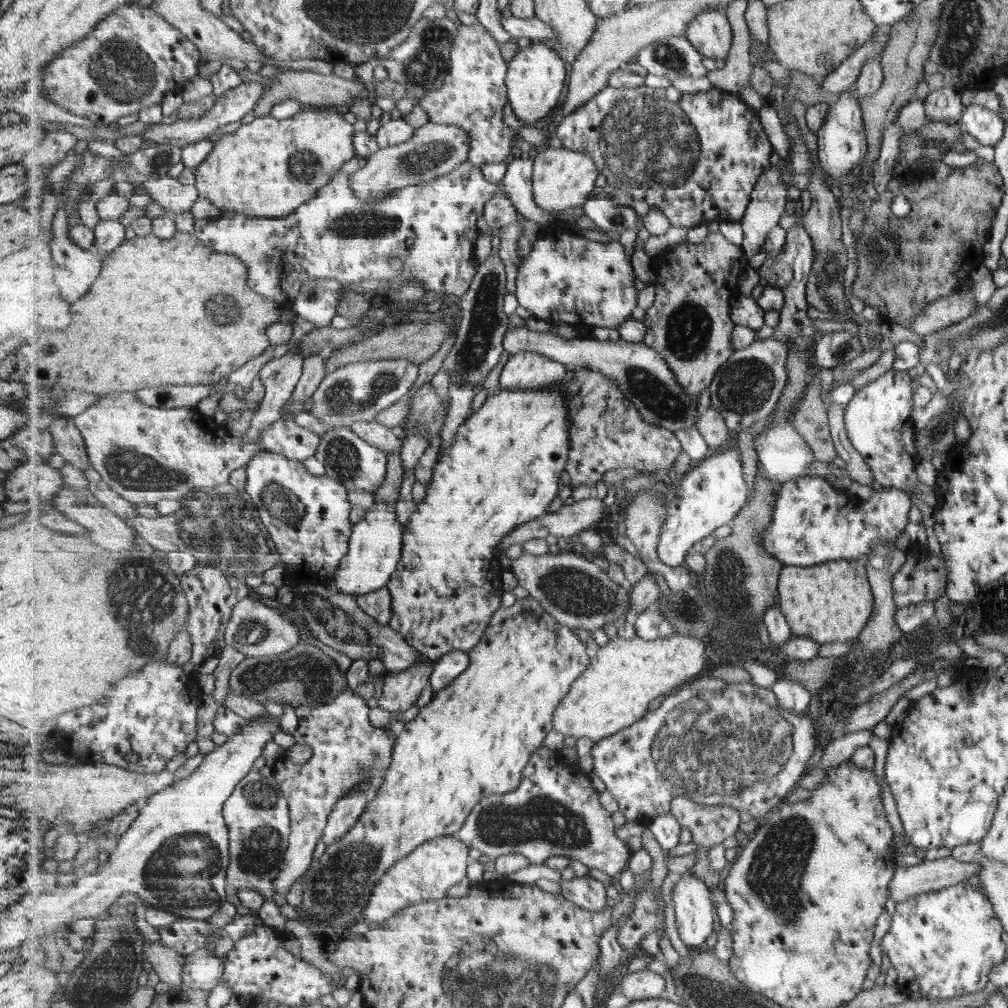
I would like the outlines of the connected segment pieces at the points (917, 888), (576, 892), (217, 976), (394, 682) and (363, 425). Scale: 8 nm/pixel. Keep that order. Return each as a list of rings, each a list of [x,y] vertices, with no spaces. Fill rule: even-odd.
[[[953,857],[939,858],[939,860],[927,860],[926,858],[912,866],[897,867],[893,880],[889,880],[889,898],[894,903],[904,902],[911,896],[917,896],[921,892],[936,891],[957,884],[959,881],[967,880],[970,875],[978,875],[979,864],[973,860],[970,862],[959,862]]]
[[[588,873],[573,877],[571,880],[561,880],[561,893],[582,910],[591,913],[601,913],[608,909],[607,890],[605,882],[593,878]]]
[[[196,953],[189,956],[183,966],[183,983],[192,989],[210,991],[222,982],[224,972],[224,958]]]
[[[426,658],[423,663],[404,672],[388,674],[382,691],[377,695],[378,707],[395,714],[395,720],[399,720],[399,714],[405,714],[417,704],[419,694],[430,683],[434,666],[436,662]]]
[[[355,422],[350,429],[369,444],[383,449],[387,456],[402,451],[404,439],[399,430],[385,428],[377,422]]]

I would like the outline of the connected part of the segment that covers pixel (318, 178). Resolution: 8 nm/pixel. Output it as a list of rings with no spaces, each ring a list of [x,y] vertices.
[[[327,107],[317,111],[302,110],[291,118],[285,120],[276,119],[273,116],[255,118],[247,124],[242,124],[235,132],[223,135],[221,139],[216,142],[214,152],[196,169],[196,188],[199,190],[199,197],[208,198],[212,205],[226,215],[242,215],[248,217],[262,217],[262,218],[284,218],[293,215],[303,204],[306,204],[309,199],[316,198],[321,188],[327,187],[337,177],[337,174],[348,164],[351,160],[357,158],[357,150],[355,150],[355,126],[353,123],[347,122],[343,116],[342,109]]]

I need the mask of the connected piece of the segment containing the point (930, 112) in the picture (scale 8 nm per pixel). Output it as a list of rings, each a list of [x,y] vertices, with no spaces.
[[[951,86],[926,92],[922,103],[924,113],[933,120],[960,120],[963,106],[959,98],[960,95]]]

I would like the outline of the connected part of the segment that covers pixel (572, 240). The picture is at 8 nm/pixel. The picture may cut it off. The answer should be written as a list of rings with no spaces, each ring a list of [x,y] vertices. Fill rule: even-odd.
[[[553,219],[546,227],[544,235],[533,242],[532,250],[519,268],[516,294],[520,306],[529,310],[533,317],[549,324],[575,324],[617,330],[621,324],[633,318],[639,302],[637,274],[631,256],[625,254],[623,245],[591,241],[583,234],[567,229],[565,222],[557,219]]]

